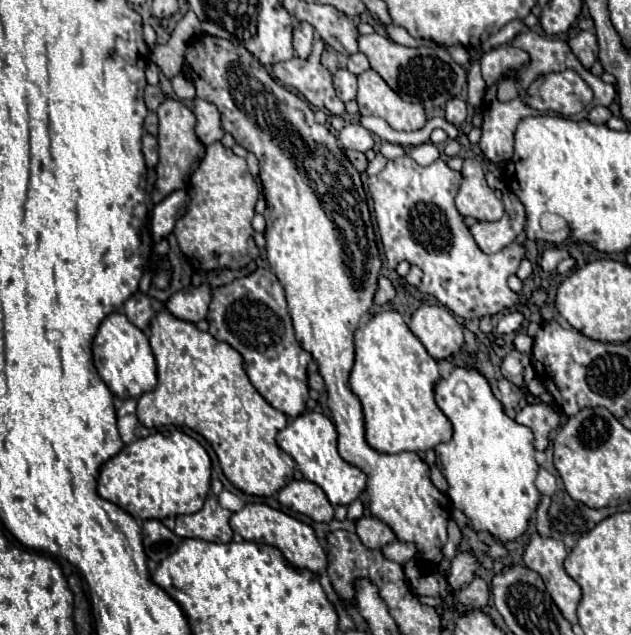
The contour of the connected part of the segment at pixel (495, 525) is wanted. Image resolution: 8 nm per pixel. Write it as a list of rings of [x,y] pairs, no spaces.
[[[456,367],[448,379],[436,383],[436,403],[454,425],[450,443],[434,448],[436,465],[448,481],[448,497],[460,509],[474,531],[488,531],[500,543],[518,539],[536,511],[540,493],[534,485],[538,465],[534,461],[534,437],[524,425],[504,415],[488,381],[476,371]]]

